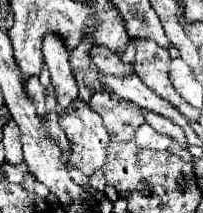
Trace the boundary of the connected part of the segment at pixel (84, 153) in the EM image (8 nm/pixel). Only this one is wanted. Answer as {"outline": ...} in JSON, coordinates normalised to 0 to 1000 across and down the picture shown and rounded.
{"outline":[[[394,479],[394,516],[325,516],[296,545],[296,592],[355,667],[335,770],[365,770],[424,826],[493,798],[522,761],[522,695],[542,667],[493,545]]]}

